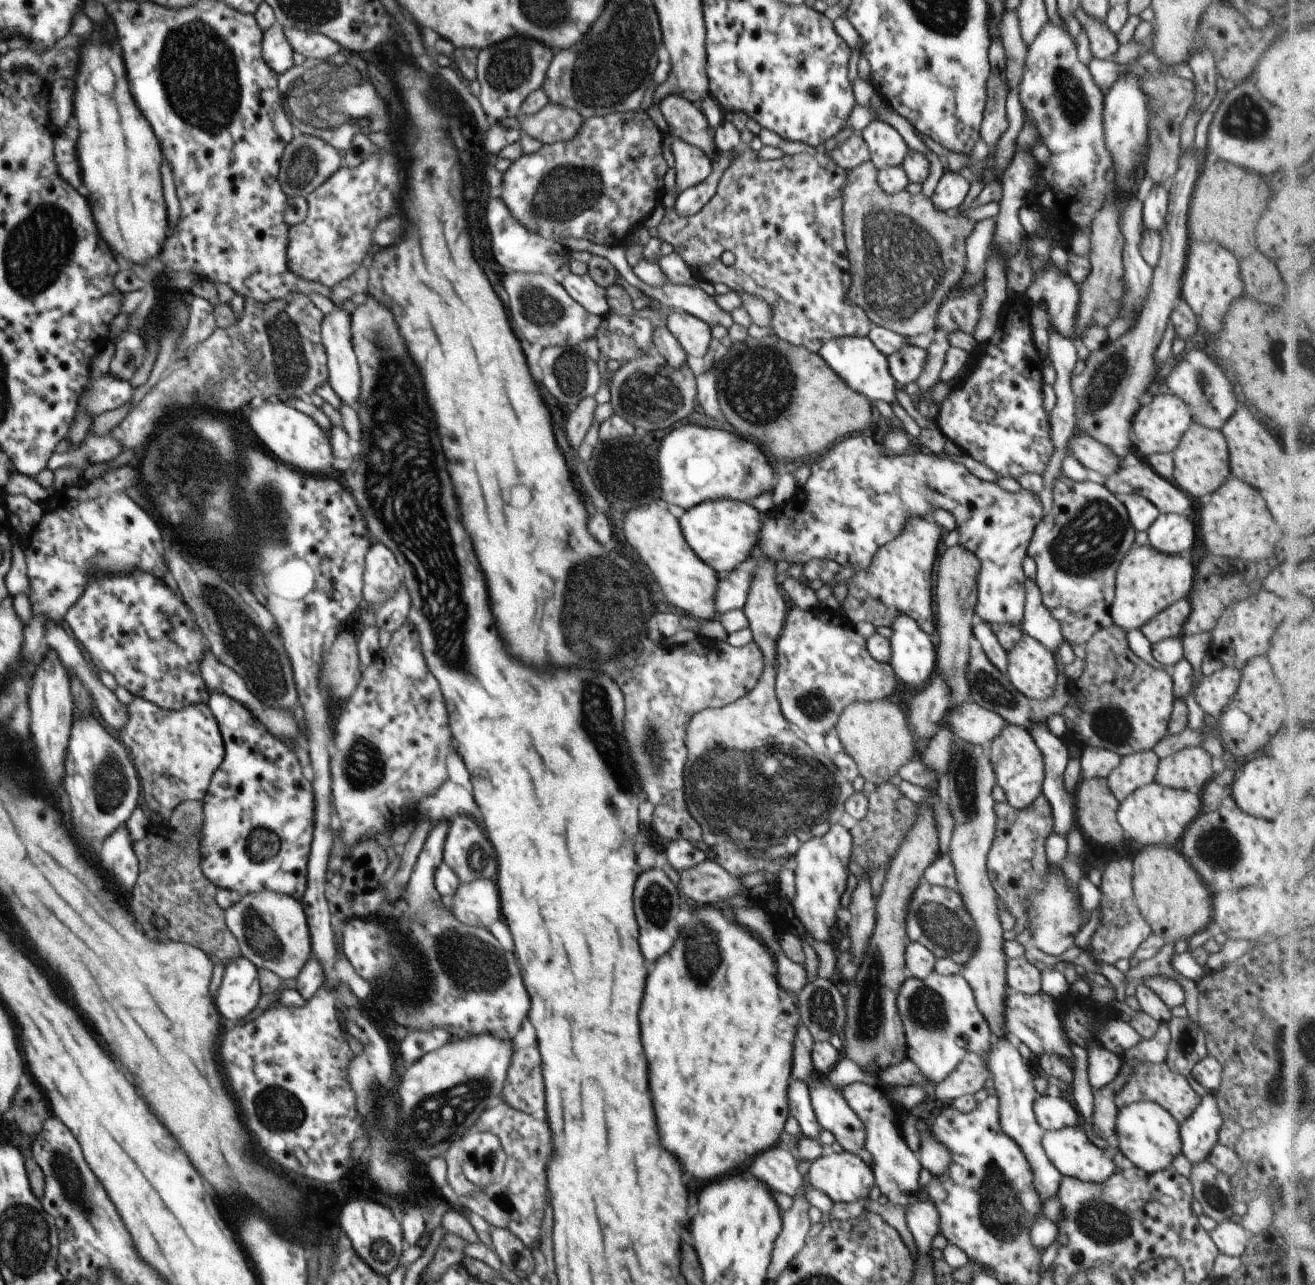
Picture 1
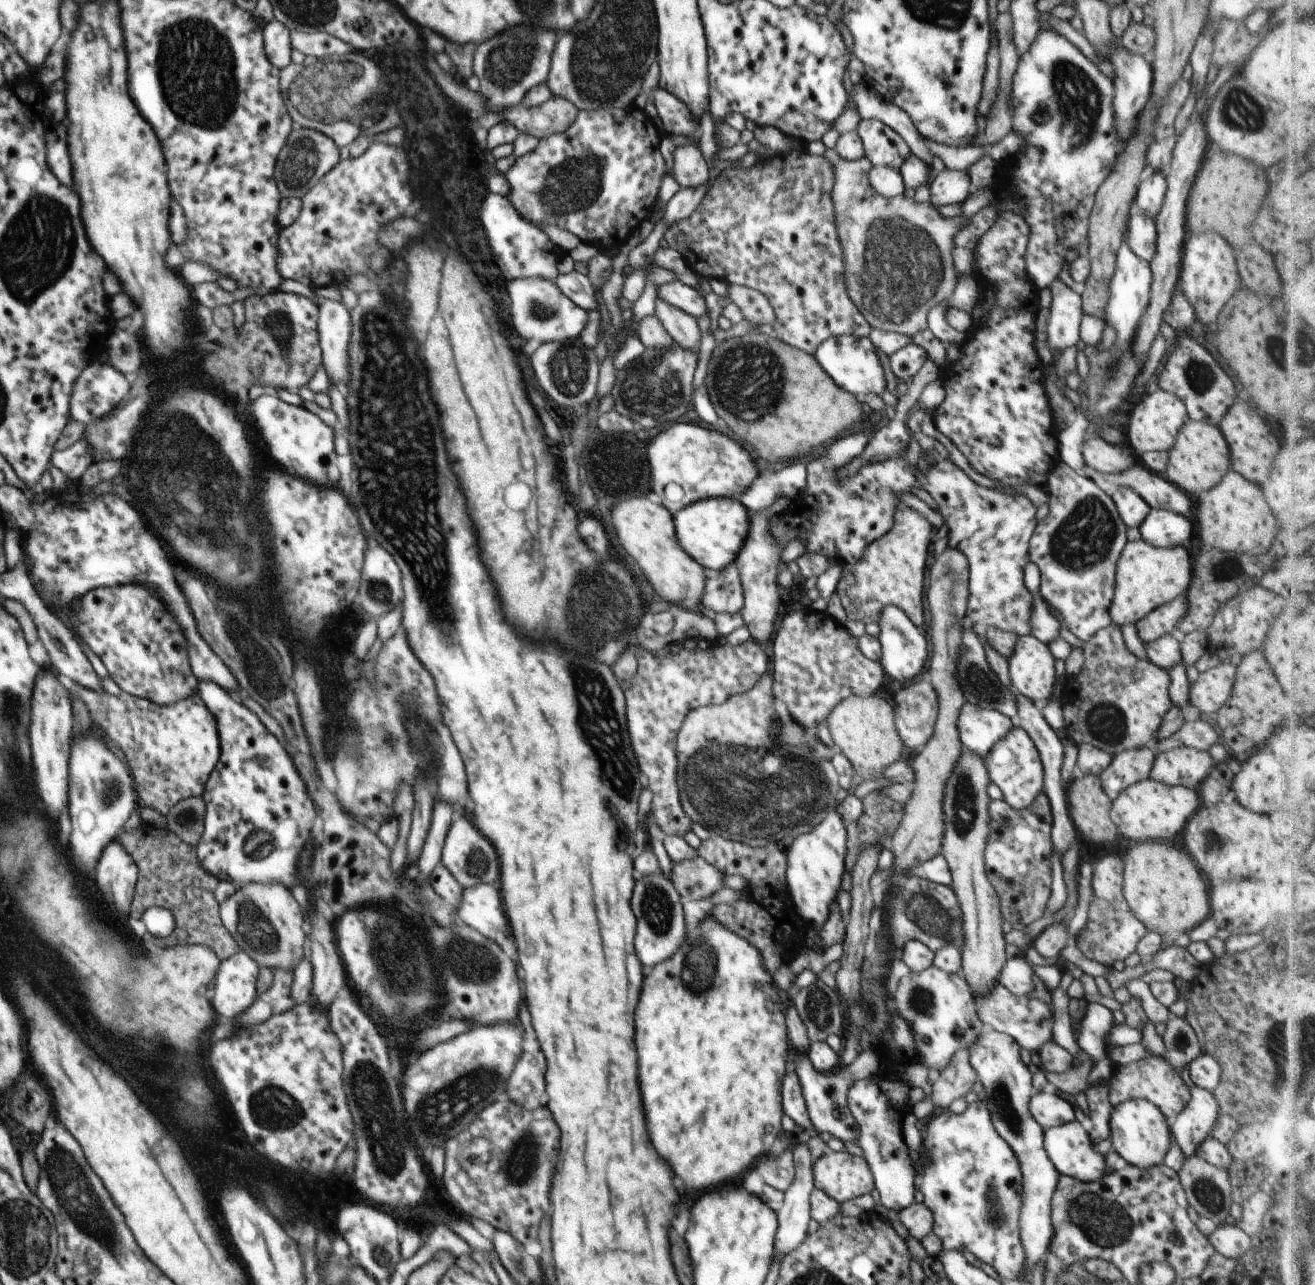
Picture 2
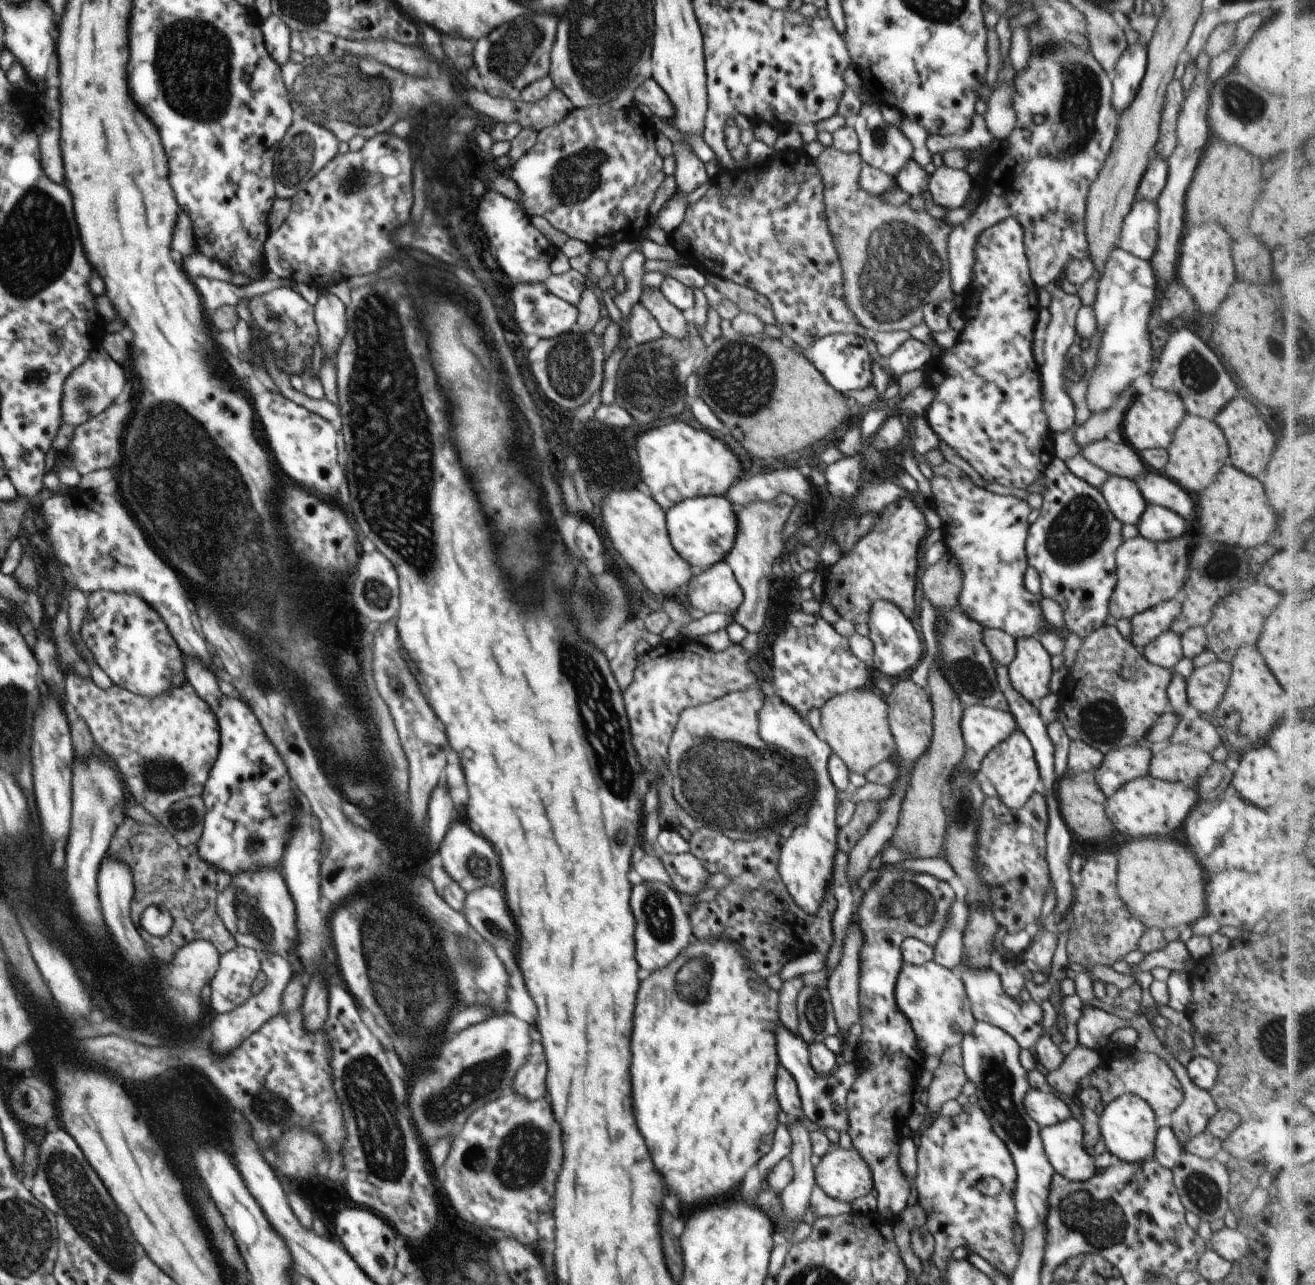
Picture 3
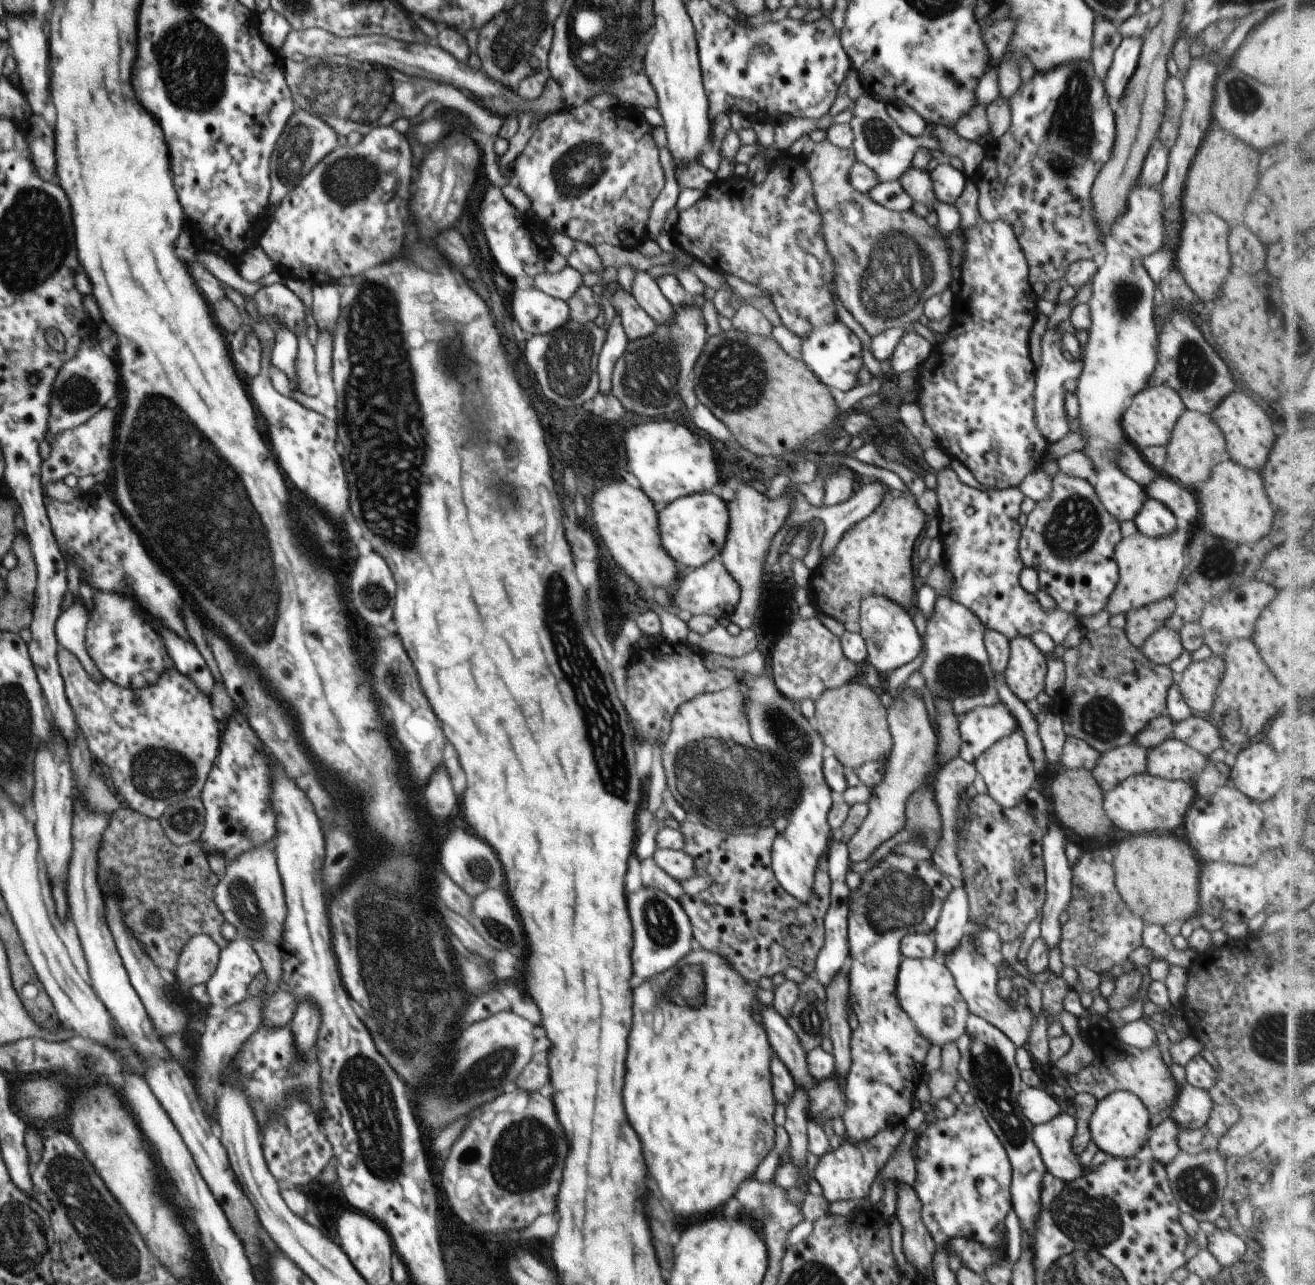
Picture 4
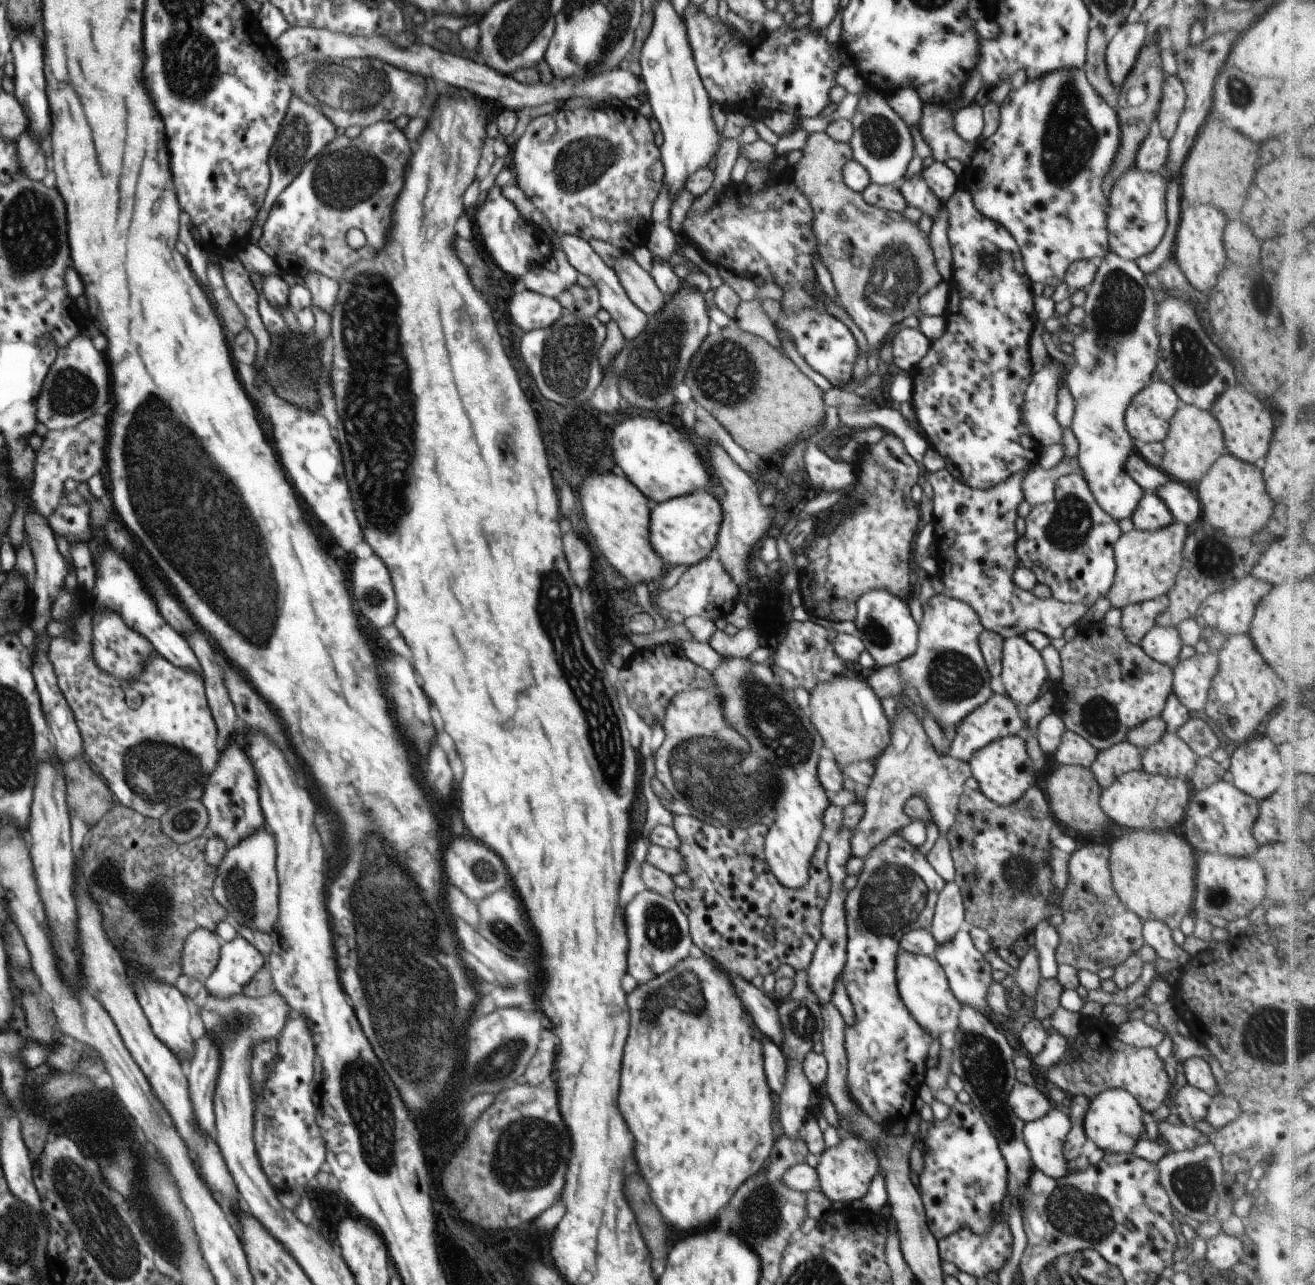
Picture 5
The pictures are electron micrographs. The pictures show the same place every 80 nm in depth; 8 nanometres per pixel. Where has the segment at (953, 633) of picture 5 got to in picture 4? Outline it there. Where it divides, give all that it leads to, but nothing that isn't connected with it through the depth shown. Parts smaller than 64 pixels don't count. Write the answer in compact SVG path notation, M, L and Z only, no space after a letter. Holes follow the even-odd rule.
M937 597L934 614L927 622L924 644L926 658L918 670L926 679L933 698L946 697L959 717L973 708L999 705L996 673L991 667L983 641L985 626L963 604L950 597Z

